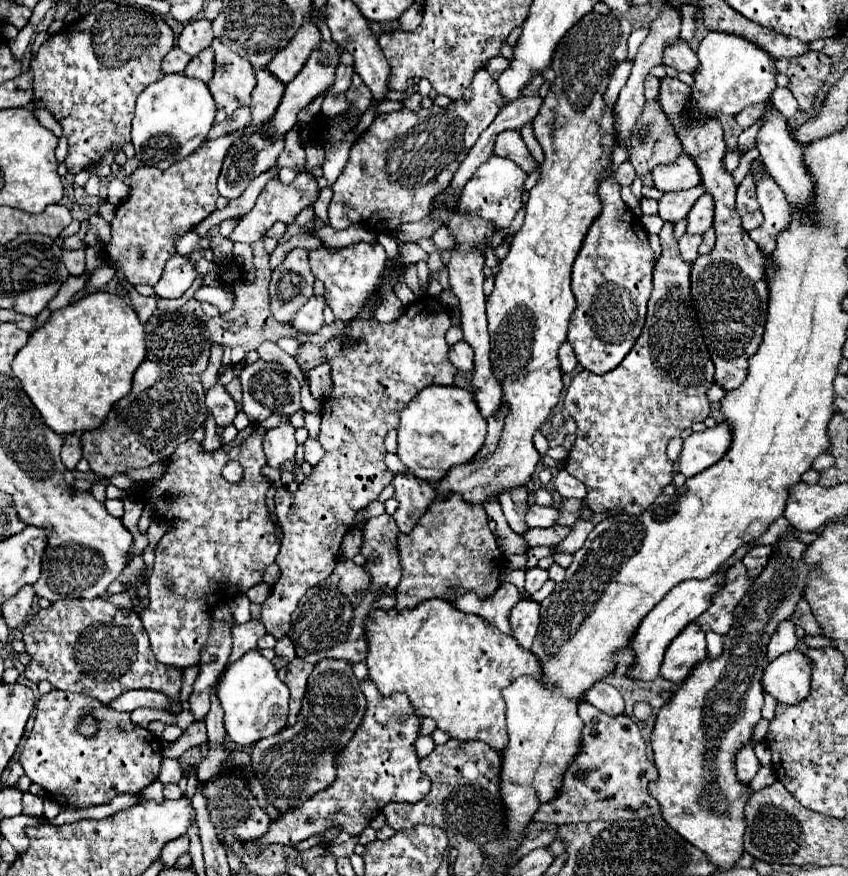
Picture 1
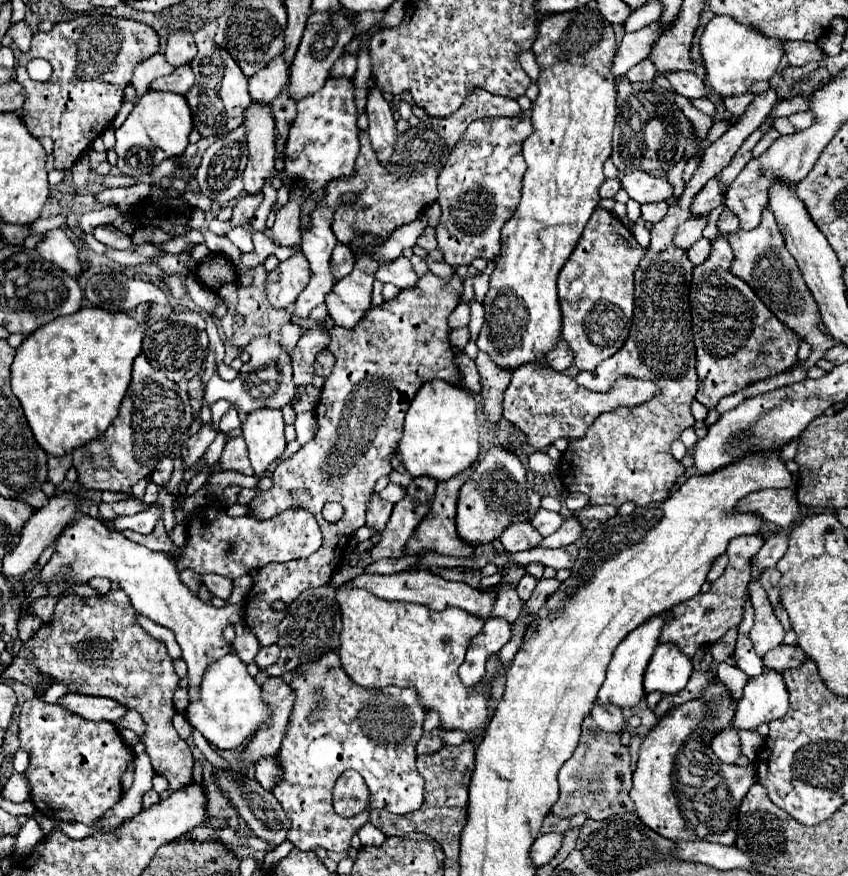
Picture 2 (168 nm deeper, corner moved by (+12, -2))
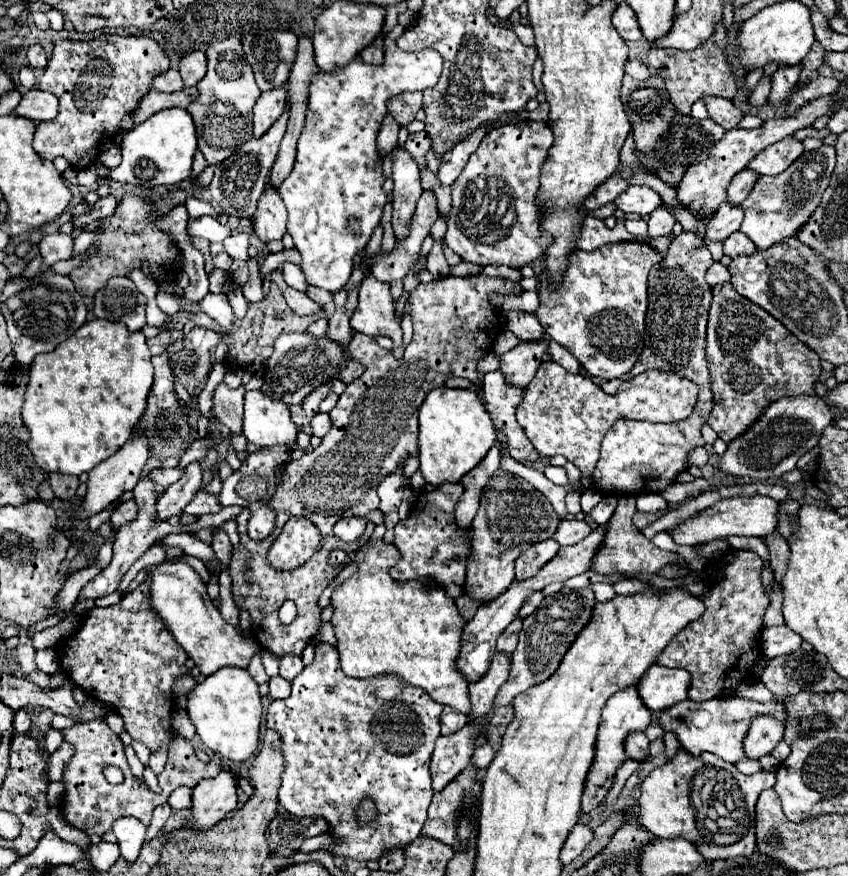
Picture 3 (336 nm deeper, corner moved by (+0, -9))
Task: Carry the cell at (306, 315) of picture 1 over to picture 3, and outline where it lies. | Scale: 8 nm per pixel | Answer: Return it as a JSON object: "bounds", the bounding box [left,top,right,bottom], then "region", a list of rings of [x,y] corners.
{"bounds":[278,24,442,294],"region":[[[396,24],[394,30],[386,36],[384,40],[386,56],[382,66],[364,64],[360,62],[360,56],[356,56],[344,68],[332,74],[318,72],[312,78],[306,124],[298,138],[296,164],[292,174],[278,188],[288,210],[288,232],[294,238],[294,246],[302,254],[302,272],[306,274],[310,284],[322,286],[332,294],[336,294],[348,282],[352,270],[352,258],[358,254],[358,250],[362,250],[368,244],[376,224],[382,218],[382,210],[386,204],[386,194],[382,190],[384,184],[382,168],[376,166],[378,160],[376,132],[386,114],[386,100],[406,90],[426,90],[438,82],[442,72],[442,56],[438,52],[432,50],[416,54],[402,52],[396,46],[396,38],[402,36],[402,32],[404,28]]]}

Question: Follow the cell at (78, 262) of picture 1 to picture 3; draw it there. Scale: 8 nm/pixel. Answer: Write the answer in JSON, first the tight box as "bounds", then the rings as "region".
{"bounds":[37,234,74,276],"region":[[[48,234],[42,238],[42,242],[38,246],[40,246],[40,254],[44,258],[44,264],[37,273],[37,276],[40,276],[54,262],[72,258],[74,240],[72,240],[72,236],[64,236],[64,234]]]}

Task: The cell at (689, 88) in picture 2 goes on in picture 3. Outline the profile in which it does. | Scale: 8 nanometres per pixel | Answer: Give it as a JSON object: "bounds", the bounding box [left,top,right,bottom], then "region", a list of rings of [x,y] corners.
{"bounds":[702,96,742,130],"region":[[[706,96],[702,102],[706,104],[708,116],[716,124],[720,124],[722,128],[732,130],[732,128],[738,126],[738,122],[742,118],[742,112],[730,100],[724,100],[722,96]]]}

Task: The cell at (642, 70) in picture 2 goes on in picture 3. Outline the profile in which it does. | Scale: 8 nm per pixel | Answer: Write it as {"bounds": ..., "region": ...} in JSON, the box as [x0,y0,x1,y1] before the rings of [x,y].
{"bounds":[626,58,652,80],"region":[[[638,58],[630,60],[626,64],[626,74],[630,74],[632,78],[638,78],[638,80],[648,80],[648,76],[652,76],[650,68],[642,60],[638,60]]]}

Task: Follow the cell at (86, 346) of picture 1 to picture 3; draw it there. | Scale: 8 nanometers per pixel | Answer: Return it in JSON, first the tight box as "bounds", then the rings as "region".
{"bounds":[22,318,152,476],"region":[[[94,318],[90,322],[86,322],[84,326],[80,326],[72,336],[68,336],[68,340],[64,340],[64,344],[58,344],[56,350],[48,352],[48,354],[40,354],[36,356],[36,360],[30,366],[30,380],[26,386],[26,402],[22,406],[22,420],[24,424],[30,428],[30,440],[28,446],[34,454],[36,464],[44,470],[44,472],[62,472],[62,474],[72,474],[72,476],[80,476],[82,472],[90,472],[96,464],[100,464],[102,460],[110,458],[114,452],[118,452],[122,448],[124,442],[130,440],[132,428],[136,426],[138,418],[142,416],[144,408],[146,408],[146,396],[150,392],[152,386],[152,364],[150,364],[150,348],[146,344],[146,336],[142,332],[128,332],[128,328],[124,328],[124,324],[116,324],[110,320],[100,320]]]}

